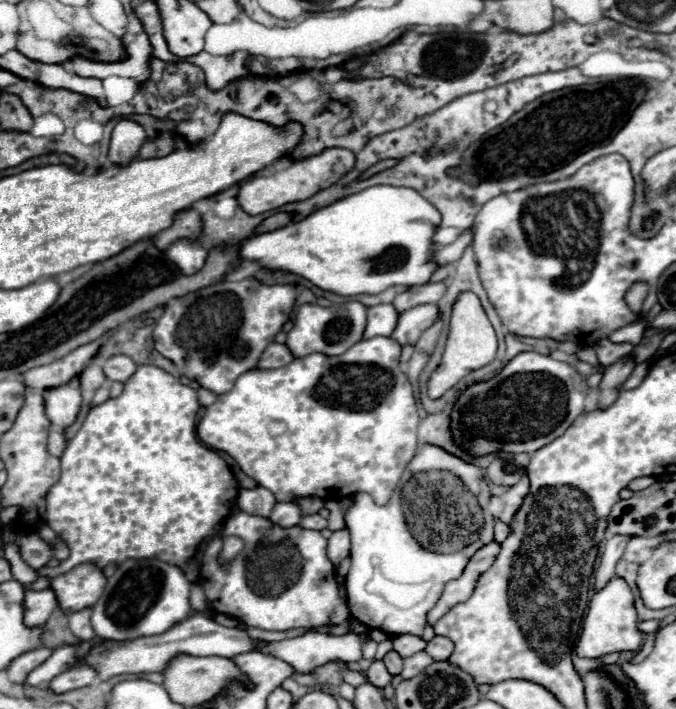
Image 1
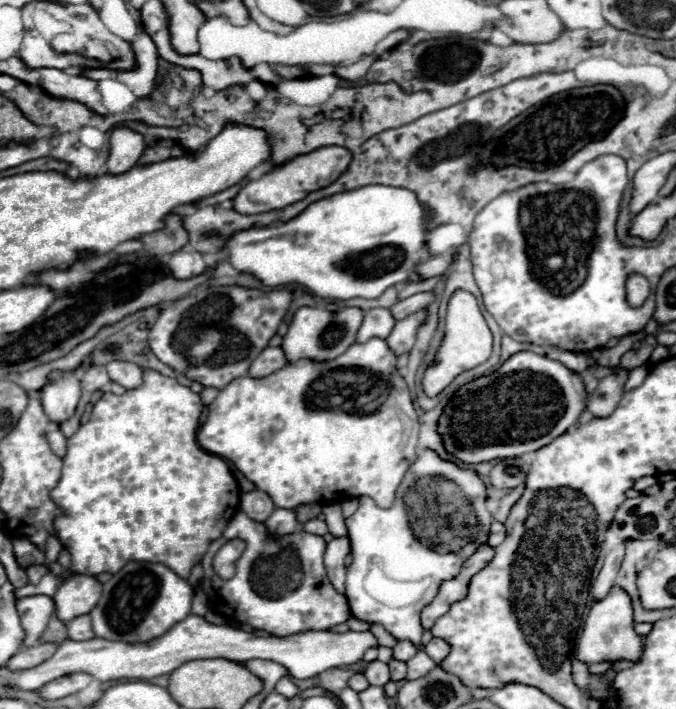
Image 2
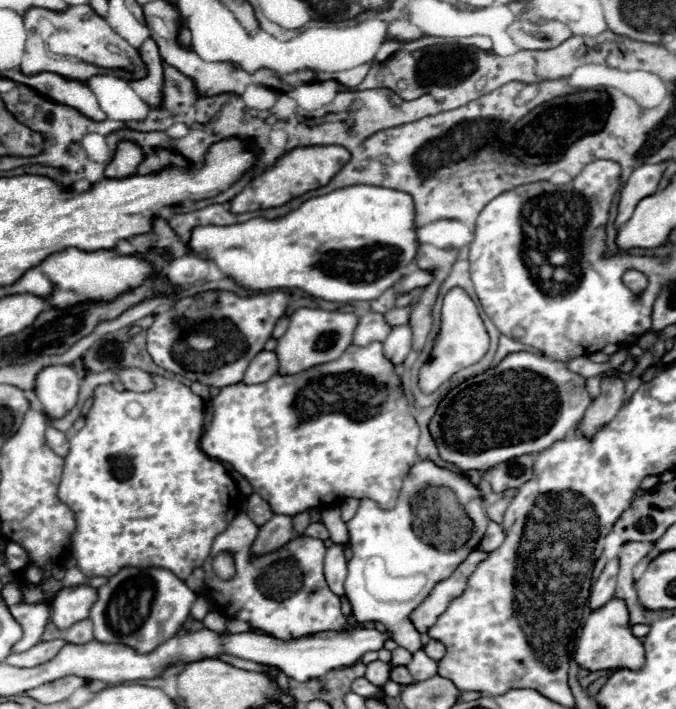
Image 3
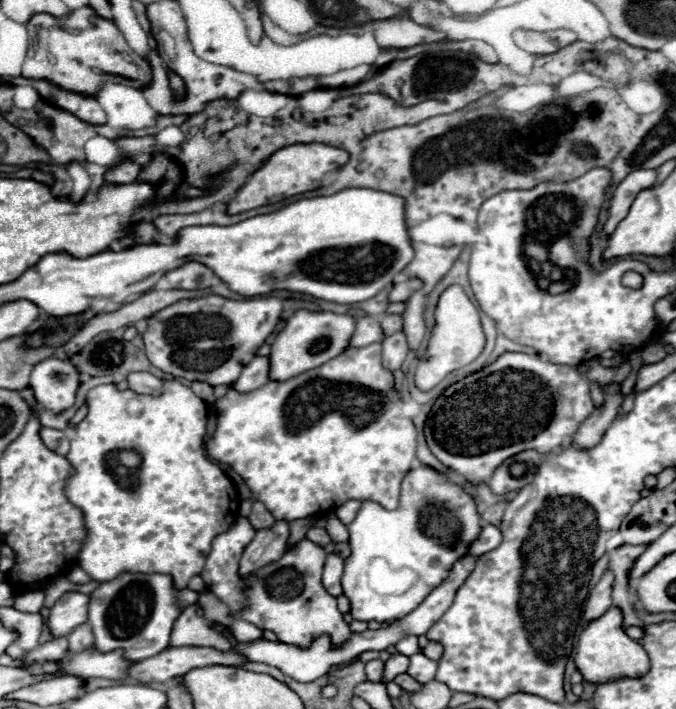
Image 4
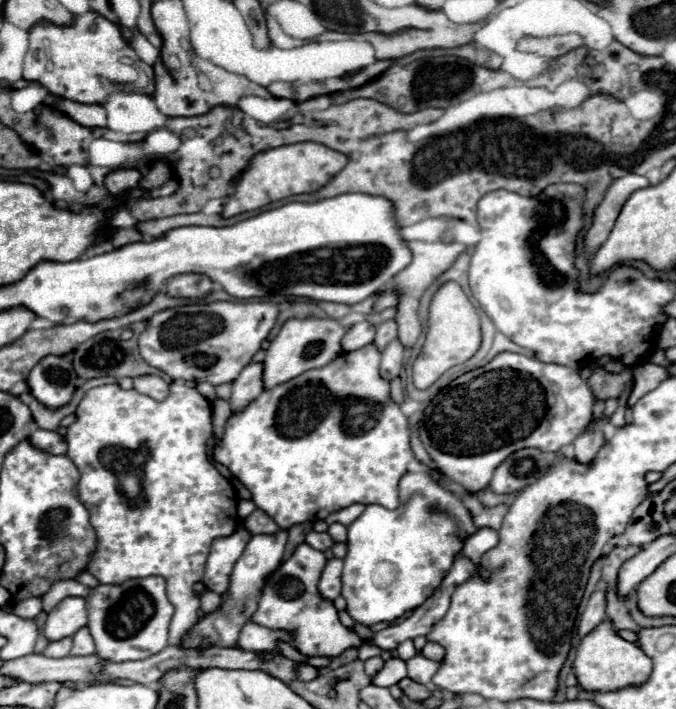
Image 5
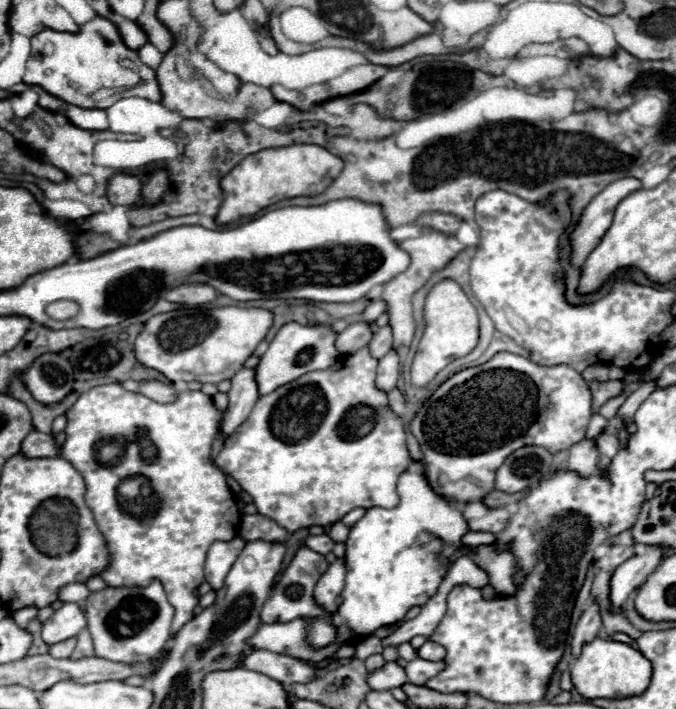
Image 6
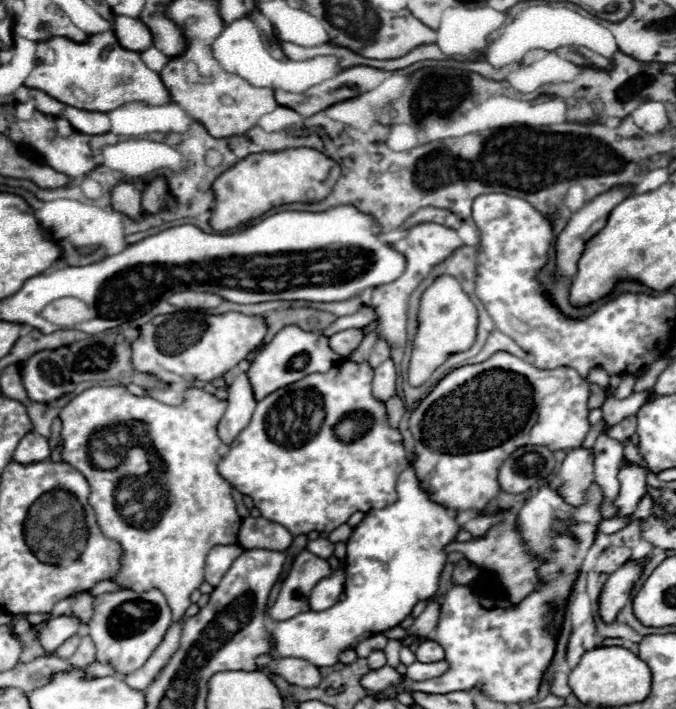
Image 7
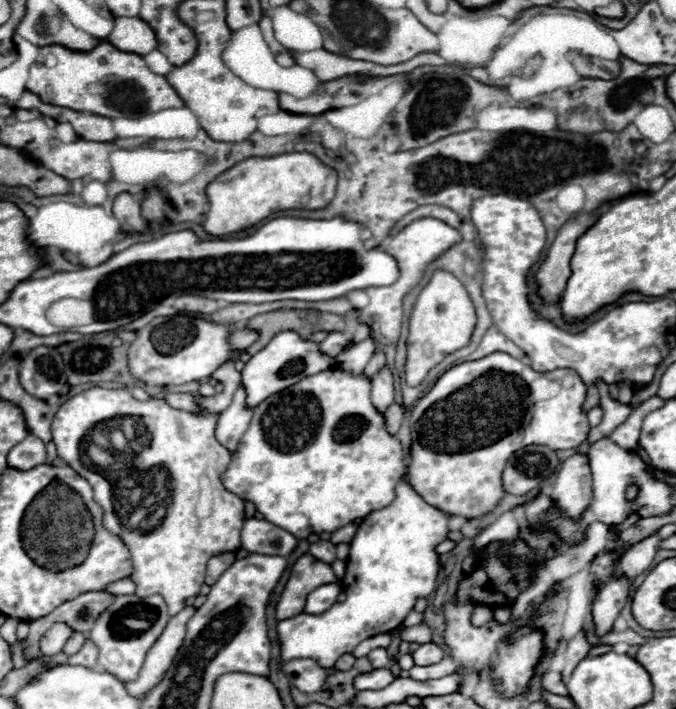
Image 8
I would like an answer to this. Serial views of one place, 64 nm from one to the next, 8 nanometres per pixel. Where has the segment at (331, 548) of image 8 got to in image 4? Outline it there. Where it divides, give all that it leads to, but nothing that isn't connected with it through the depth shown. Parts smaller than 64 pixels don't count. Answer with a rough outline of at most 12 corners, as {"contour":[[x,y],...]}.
{"contour":[[310,528],[306,538],[318,546],[330,544],[324,528]]}

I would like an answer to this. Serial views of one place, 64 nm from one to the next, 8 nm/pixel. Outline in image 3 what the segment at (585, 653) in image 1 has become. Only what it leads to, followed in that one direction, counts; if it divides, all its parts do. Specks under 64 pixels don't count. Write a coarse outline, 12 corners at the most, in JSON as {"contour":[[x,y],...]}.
{"contour":[[626,604],[590,612],[574,660],[590,670],[640,670],[644,646]]}

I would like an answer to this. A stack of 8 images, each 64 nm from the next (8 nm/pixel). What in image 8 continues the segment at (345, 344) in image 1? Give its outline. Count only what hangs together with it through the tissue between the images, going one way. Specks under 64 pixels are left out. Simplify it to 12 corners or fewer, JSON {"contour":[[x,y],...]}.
{"contour":[[280,332],[242,370],[246,406],[286,390],[334,358]]}

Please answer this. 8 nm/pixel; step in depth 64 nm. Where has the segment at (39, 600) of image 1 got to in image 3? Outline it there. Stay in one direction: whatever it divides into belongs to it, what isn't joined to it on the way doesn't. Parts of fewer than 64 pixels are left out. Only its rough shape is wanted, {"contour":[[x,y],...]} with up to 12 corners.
{"contour":[[16,604],[8,610],[24,630],[12,652],[40,642],[50,606]]}

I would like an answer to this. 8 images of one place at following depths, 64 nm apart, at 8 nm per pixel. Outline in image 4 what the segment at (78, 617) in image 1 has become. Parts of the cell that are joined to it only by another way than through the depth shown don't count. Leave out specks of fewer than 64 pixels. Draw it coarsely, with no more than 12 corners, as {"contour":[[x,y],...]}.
{"contour":[[80,624],[66,638],[72,652],[94,646],[88,624]]}

